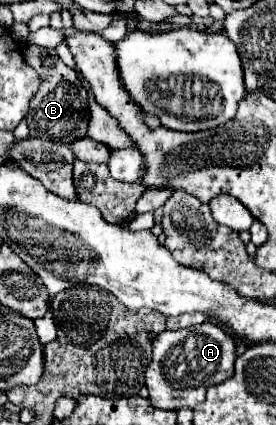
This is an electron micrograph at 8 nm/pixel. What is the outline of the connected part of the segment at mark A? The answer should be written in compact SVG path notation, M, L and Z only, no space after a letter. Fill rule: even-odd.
M206 321L178 331L162 331L152 339L152 363L144 373L148 399L156 409L182 409L194 407L204 401L206 389L222 383L234 371L236 343L220 325Z

